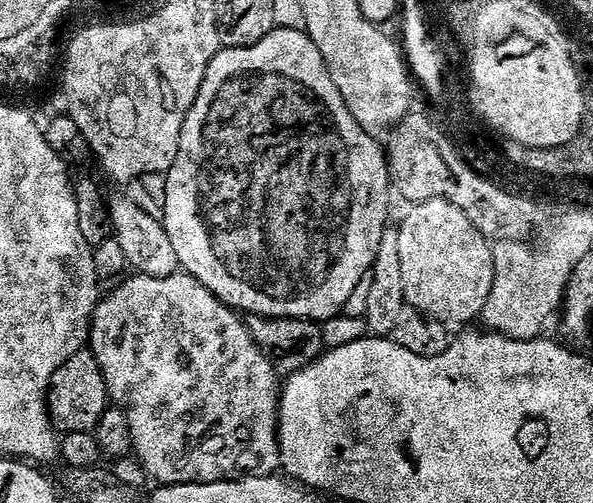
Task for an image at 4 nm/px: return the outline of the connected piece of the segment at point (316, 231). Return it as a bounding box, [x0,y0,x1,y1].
[163,27,391,321]

